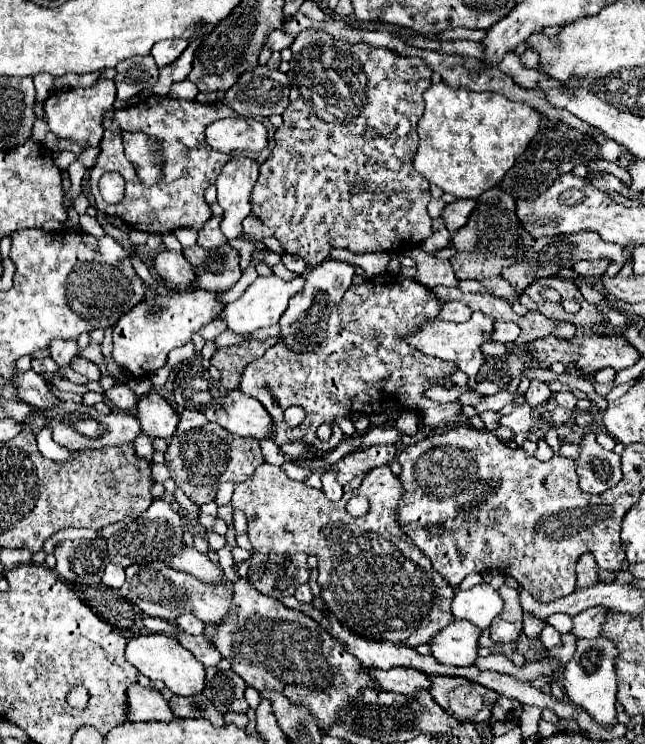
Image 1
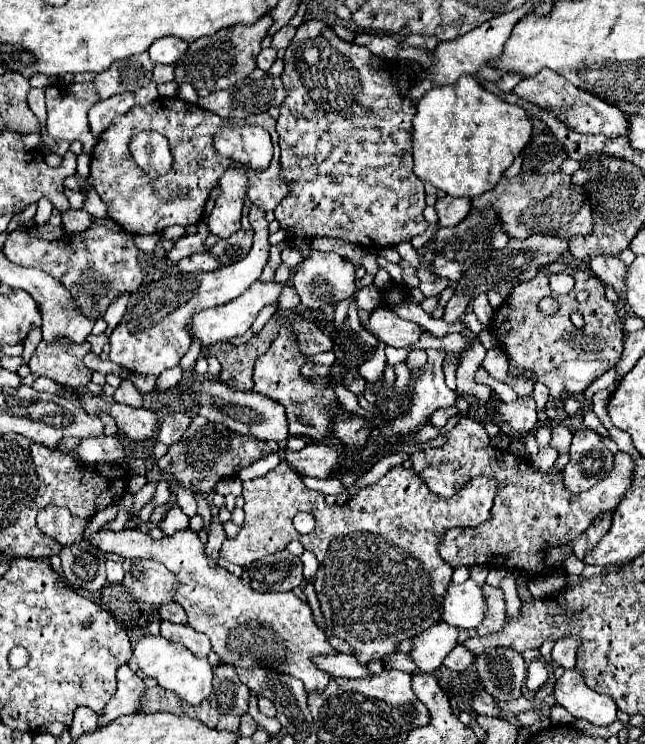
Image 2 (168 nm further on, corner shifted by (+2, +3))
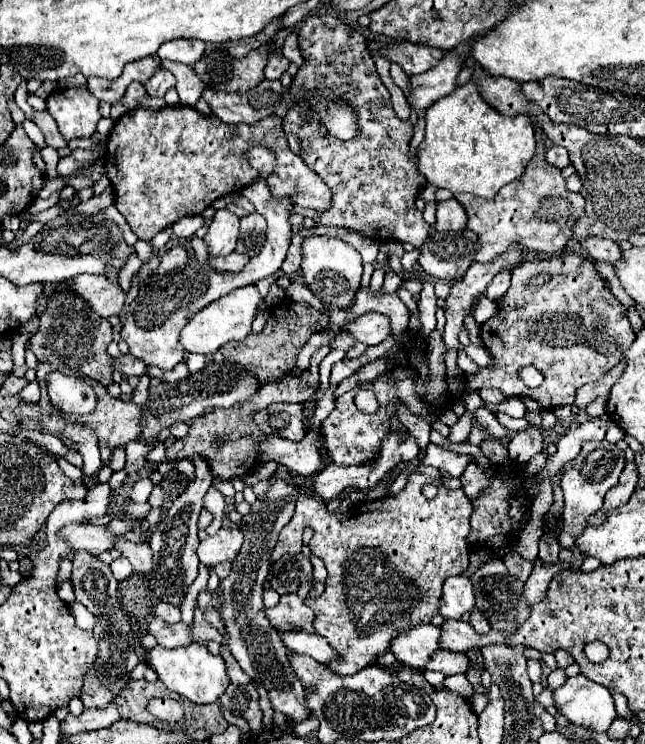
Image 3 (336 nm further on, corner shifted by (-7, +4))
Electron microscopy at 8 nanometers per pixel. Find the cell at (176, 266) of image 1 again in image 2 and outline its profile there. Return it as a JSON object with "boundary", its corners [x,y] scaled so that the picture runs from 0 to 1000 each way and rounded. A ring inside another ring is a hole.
{"boundary":[[[315,339],[315,341],[296,341],[293,347],[284,347],[274,355],[274,360],[281,366],[324,366],[324,363],[336,363],[340,352],[324,339]]]}

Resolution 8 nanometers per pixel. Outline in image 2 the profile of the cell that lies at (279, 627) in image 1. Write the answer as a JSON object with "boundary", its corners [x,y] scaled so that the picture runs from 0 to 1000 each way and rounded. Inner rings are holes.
{"boundary":[[[153,712],[141,728],[160,742],[178,742],[191,750],[234,750],[240,755],[253,755],[281,782],[271,809],[287,817],[293,841],[324,855],[330,876],[346,892],[361,898],[392,898],[405,892],[436,906],[464,911],[476,930],[498,930],[513,917],[513,909],[495,901],[485,884],[498,879],[522,879],[522,874],[485,836],[476,809],[464,806],[451,796],[405,798],[377,777],[361,774],[343,761],[324,758],[318,734],[299,712],[281,712],[268,718],[268,723],[250,726],[237,726],[219,712]]]}

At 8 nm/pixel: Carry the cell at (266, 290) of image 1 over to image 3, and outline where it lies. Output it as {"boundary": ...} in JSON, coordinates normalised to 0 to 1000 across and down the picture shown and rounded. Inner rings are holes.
{"boundary":[[[394,383],[366,388],[360,394],[353,394],[350,399],[341,399],[338,405],[326,407],[322,413],[316,413],[313,418],[307,418],[282,442],[279,448],[279,458],[282,466],[291,474],[313,474],[313,477],[329,477],[335,469],[341,469],[347,461],[353,458],[369,458],[378,456],[381,448],[388,448],[388,437],[394,429],[394,418],[397,410],[403,407],[403,397],[397,391]]]}

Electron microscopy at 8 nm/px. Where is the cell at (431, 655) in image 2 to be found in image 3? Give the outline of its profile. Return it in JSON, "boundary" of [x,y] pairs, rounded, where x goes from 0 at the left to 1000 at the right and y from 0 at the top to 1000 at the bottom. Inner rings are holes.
{"boundary":[[[660,837],[648,840],[648,845],[633,845],[629,851],[620,851],[605,864],[605,875],[611,878],[614,888],[654,902],[667,888],[670,878],[679,872],[679,859],[682,845]]]}

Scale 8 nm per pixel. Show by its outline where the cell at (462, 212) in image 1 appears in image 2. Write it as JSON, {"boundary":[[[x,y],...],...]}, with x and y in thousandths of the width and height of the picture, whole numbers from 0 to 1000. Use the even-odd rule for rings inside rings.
{"boundary":[[[690,263],[690,266],[678,269],[674,282],[678,282],[684,304],[709,304],[730,285],[730,269]]]}

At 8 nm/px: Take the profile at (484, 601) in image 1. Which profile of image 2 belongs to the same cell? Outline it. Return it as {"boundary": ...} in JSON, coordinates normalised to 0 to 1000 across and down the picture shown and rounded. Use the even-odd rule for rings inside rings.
{"boundary":[[[730,777],[718,785],[699,785],[687,806],[687,836],[709,844],[740,844],[755,828],[755,809],[746,788]]]}

